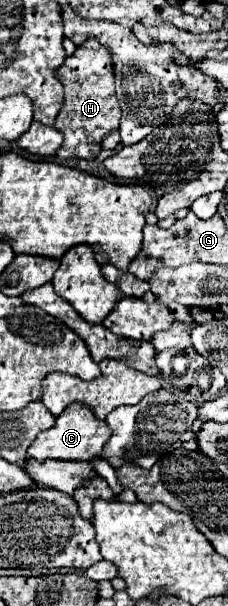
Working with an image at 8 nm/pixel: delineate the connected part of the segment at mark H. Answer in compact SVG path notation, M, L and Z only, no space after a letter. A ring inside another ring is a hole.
M87 39L75 49L71 57L65 59L63 67L57 71L59 81L65 89L65 105L57 117L55 129L63 133L63 147L55 153L57 157L77 157L95 159L101 149L101 139L119 127L121 109L115 97L115 75L111 65L111 55L95 39Z

